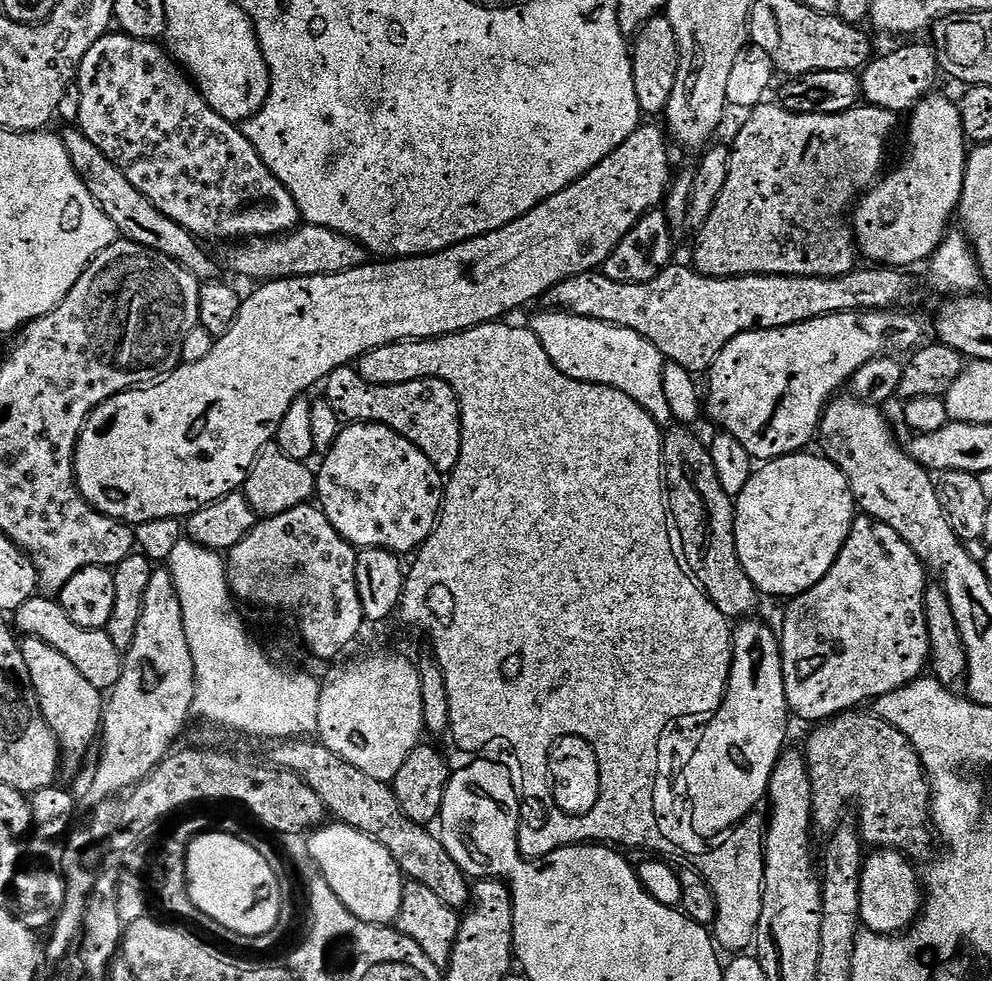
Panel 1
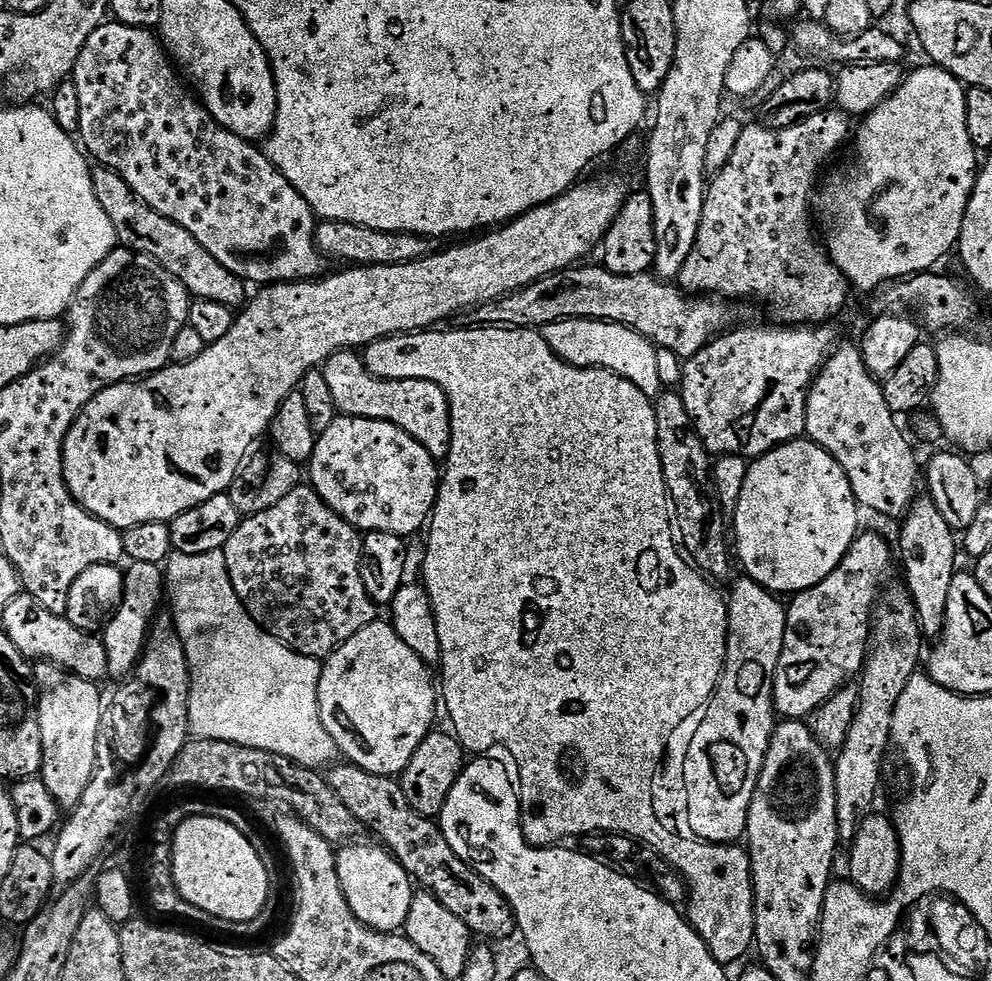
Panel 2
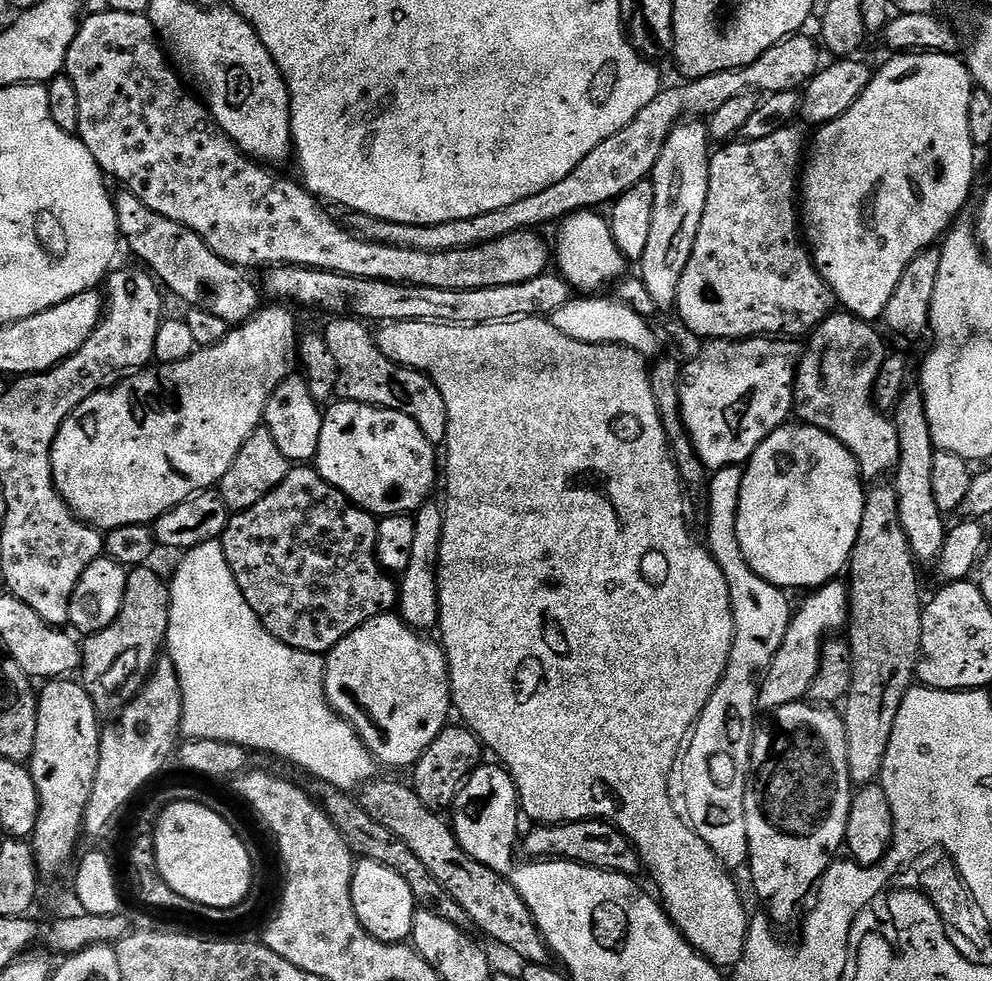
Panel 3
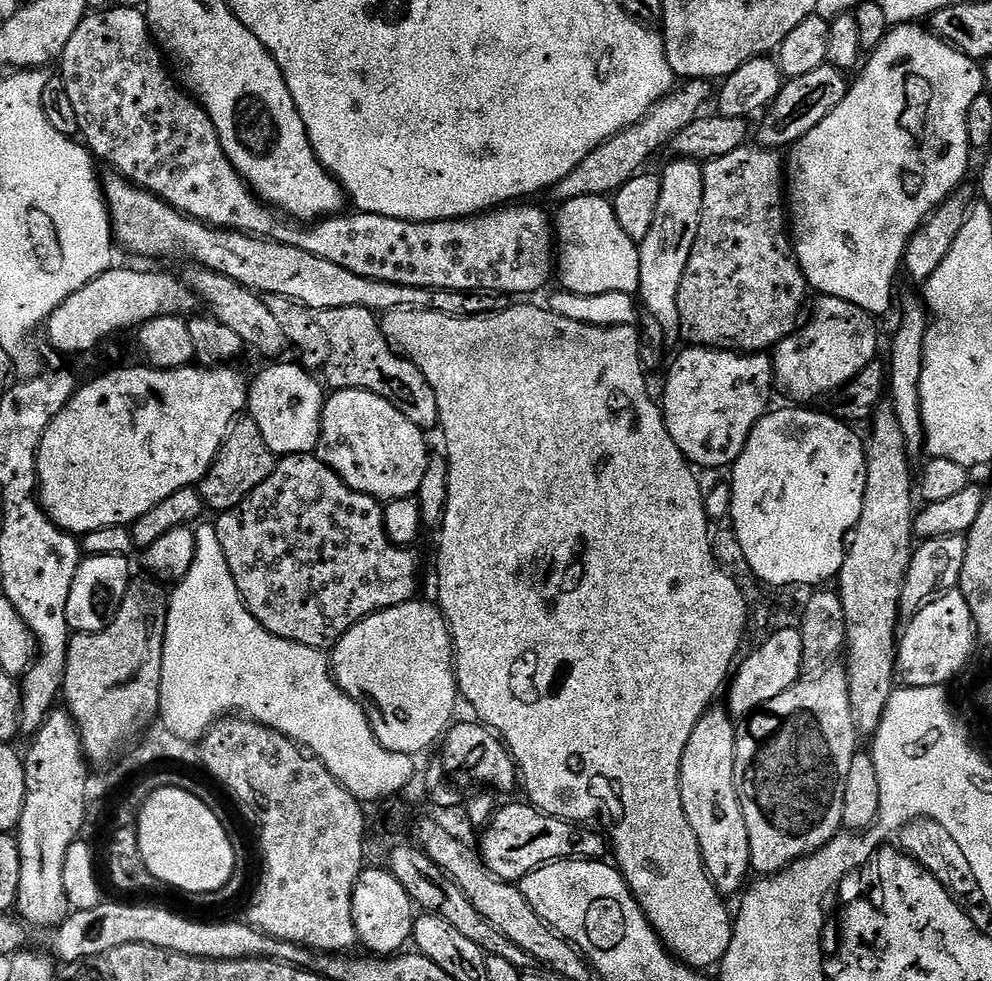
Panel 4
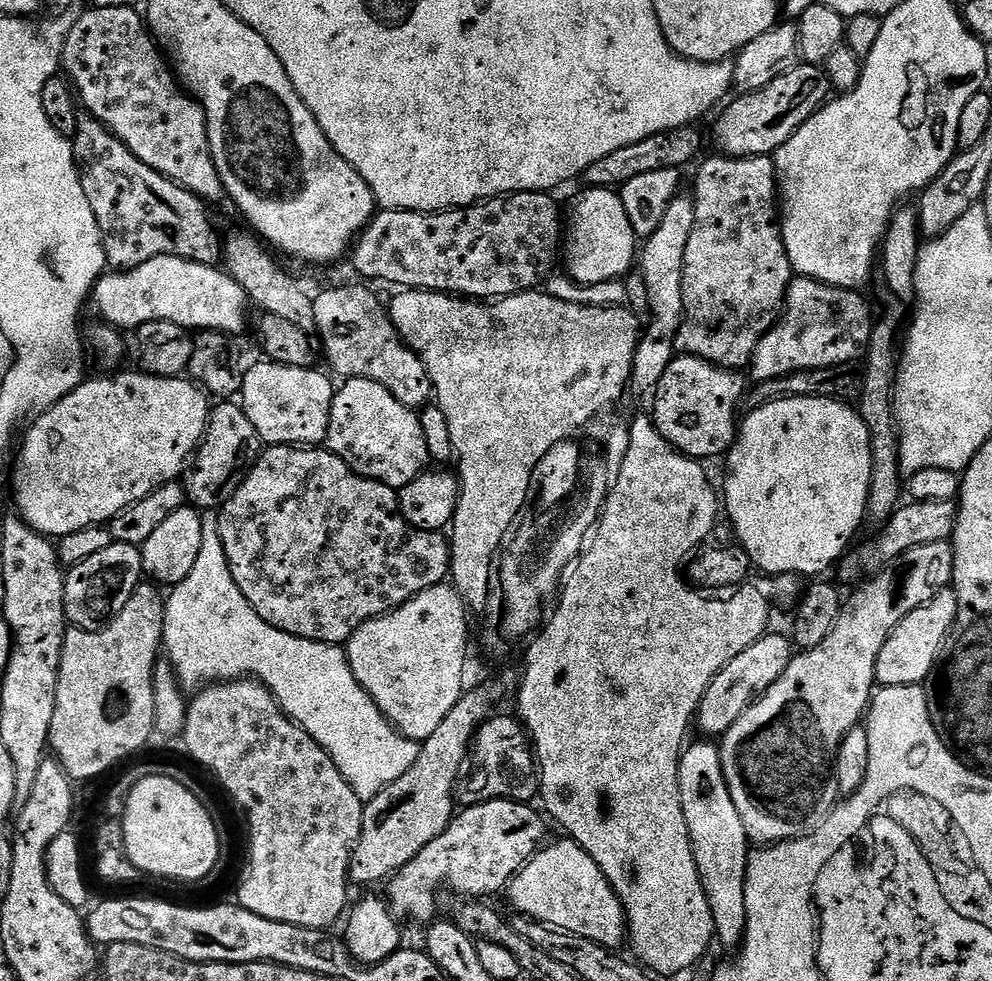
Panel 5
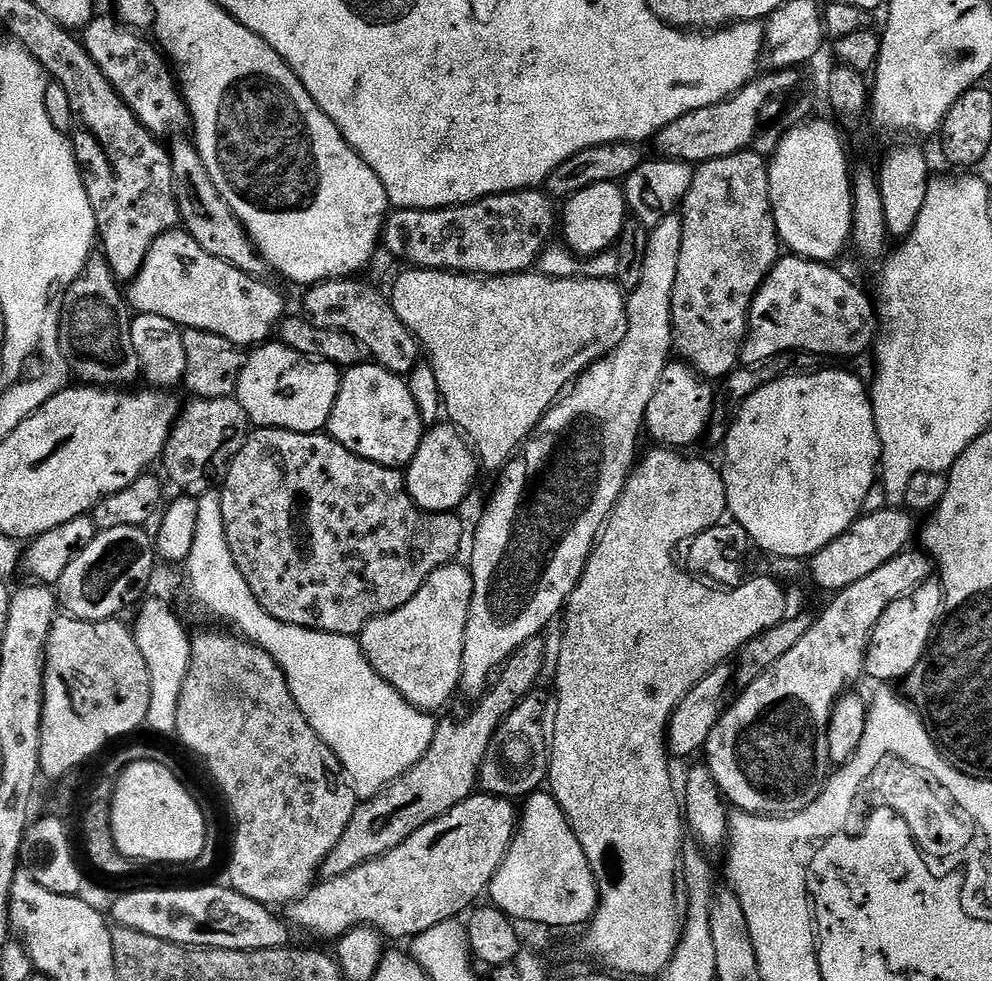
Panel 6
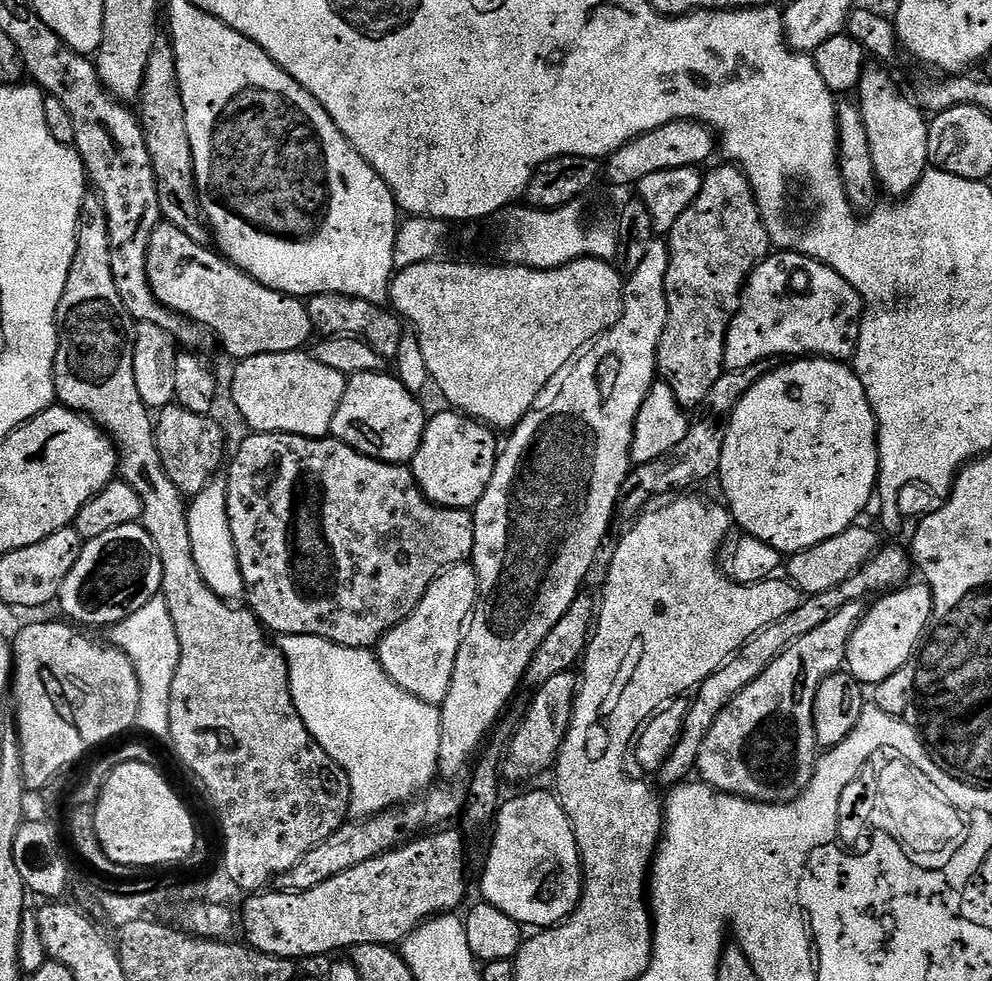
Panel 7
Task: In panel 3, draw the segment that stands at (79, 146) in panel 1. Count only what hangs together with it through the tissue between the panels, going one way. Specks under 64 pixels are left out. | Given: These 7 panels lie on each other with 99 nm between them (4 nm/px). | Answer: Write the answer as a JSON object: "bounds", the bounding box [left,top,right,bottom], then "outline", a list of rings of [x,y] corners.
{"bounds":[116,190,262,326],"outline":[[[120,190],[117,194],[116,224],[120,227],[118,232],[123,243],[124,240],[128,243],[129,250],[141,260],[139,263],[169,293],[172,291],[178,299],[185,300],[189,309],[201,308],[210,314],[218,314],[218,318],[230,326],[244,324],[259,311],[262,294],[247,277],[245,269],[214,254],[214,250],[210,250],[210,246],[206,246],[204,239],[194,234],[194,230],[150,211],[133,192]]]}

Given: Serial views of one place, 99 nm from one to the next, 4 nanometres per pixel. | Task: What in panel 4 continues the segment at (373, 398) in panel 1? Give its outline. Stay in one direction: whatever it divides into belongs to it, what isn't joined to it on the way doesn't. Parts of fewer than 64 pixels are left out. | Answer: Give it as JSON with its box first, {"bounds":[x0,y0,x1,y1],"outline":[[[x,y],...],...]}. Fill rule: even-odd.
{"bounds":[319,306,439,430],"outline":[[[346,306],[338,310],[326,310],[319,313],[319,318],[322,322],[322,330],[326,330],[326,338],[331,346],[331,353],[323,369],[327,375],[329,374],[329,385],[327,384],[329,389],[361,388],[386,398],[395,408],[400,408],[402,414],[406,414],[406,418],[410,418],[410,422],[414,422],[414,426],[431,430],[439,425],[438,398],[434,394],[430,382],[426,382],[426,378],[422,374],[422,370],[418,370],[418,366],[414,366],[410,361],[396,355],[391,350],[386,351],[384,331],[380,329],[377,313],[358,306]],[[383,352],[386,353],[384,365],[380,368],[380,355]],[[348,363],[365,364],[372,372],[332,372],[335,364],[344,368]]]}

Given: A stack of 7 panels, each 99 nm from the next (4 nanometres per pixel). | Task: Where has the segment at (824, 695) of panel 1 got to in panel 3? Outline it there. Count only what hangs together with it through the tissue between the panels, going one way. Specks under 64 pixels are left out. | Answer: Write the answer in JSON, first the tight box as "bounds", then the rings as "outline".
{"bounds":[758,579,848,710],"outline":[[[843,579],[829,580],[823,588],[815,589],[809,596],[812,597],[801,606],[800,613],[797,611],[791,617],[784,644],[759,685],[758,704],[761,709],[775,710],[803,701],[818,674],[820,651],[826,637],[839,633],[836,631],[839,628],[841,631],[848,623],[848,586]]]}

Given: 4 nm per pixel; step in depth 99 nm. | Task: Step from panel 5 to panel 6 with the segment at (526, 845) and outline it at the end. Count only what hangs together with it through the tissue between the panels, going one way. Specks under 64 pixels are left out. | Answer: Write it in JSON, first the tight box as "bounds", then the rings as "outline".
{"bounds":[287,794,518,942],"outline":[[[473,794],[454,806],[454,810],[422,826],[422,830],[412,834],[402,846],[387,855],[355,868],[350,874],[342,874],[333,880],[321,879],[317,886],[287,909],[287,923],[293,929],[301,928],[302,931],[329,942],[339,940],[355,928],[374,928],[389,941],[411,941],[442,922],[463,917],[483,892],[485,895],[494,874],[510,850],[517,827],[518,808],[513,801],[500,796]]]}

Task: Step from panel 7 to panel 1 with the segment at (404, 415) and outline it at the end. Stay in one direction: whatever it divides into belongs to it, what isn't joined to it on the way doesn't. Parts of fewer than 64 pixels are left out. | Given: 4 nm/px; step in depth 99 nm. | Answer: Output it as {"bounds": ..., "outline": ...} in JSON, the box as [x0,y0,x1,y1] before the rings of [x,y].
{"bounds":[316,423,445,554],"outline":[[[349,423],[347,426],[341,427],[334,446],[329,452],[323,453],[321,460],[324,461],[321,462],[320,468],[318,467],[316,472],[316,496],[318,497],[319,507],[324,509],[326,518],[330,518],[334,530],[338,530],[338,534],[342,534],[344,540],[350,541],[353,548],[357,550],[362,548],[385,548],[388,552],[397,554],[409,552],[409,554],[412,554],[430,538],[430,534],[436,529],[436,524],[440,520],[440,508],[444,505],[445,477],[432,465],[430,458],[426,458],[426,454],[422,454],[422,450],[418,450],[418,446],[414,446],[406,438],[402,438],[402,434],[390,430],[384,424]]]}

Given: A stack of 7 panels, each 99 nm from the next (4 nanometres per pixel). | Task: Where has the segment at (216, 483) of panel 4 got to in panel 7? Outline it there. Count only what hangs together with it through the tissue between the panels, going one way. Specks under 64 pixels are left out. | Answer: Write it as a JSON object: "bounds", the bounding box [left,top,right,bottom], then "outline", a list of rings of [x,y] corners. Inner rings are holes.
{"bounds":[154,406,225,498],"outline":[[[179,406],[159,409],[158,419],[154,424],[154,435],[162,466],[174,482],[181,496],[191,498],[202,491],[217,475],[216,472],[225,463],[224,432],[220,424],[212,420],[211,415],[199,416]],[[224,460],[224,461],[223,461]]]}

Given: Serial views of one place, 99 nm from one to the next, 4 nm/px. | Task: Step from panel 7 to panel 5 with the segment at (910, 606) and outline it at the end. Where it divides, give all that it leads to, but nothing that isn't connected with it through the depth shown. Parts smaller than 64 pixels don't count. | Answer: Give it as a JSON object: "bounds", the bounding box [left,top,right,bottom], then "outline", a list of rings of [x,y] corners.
{"bounds":[877,587,956,688],"outline":[[[951,587],[940,591],[926,606],[906,614],[906,618],[898,622],[890,638],[886,638],[886,646],[882,646],[882,654],[878,654],[877,685],[885,688],[907,684],[923,685],[933,675],[941,659],[942,649],[951,633],[952,625],[955,623],[956,593]]]}

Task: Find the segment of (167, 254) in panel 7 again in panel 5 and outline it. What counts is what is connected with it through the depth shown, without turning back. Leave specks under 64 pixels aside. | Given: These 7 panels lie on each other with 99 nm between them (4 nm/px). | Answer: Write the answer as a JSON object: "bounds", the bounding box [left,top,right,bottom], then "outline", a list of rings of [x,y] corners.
{"bounds":[90,256,250,334],"outline":[[[159,256],[150,258],[150,262],[142,262],[142,266],[127,270],[116,270],[105,274],[96,281],[95,289],[90,297],[100,311],[99,319],[121,330],[135,330],[157,320],[170,322],[185,330],[203,330],[205,332],[223,332],[237,334],[244,328],[244,315],[250,309],[248,295],[238,286],[238,282],[227,271],[208,264],[199,264],[177,256]]]}

